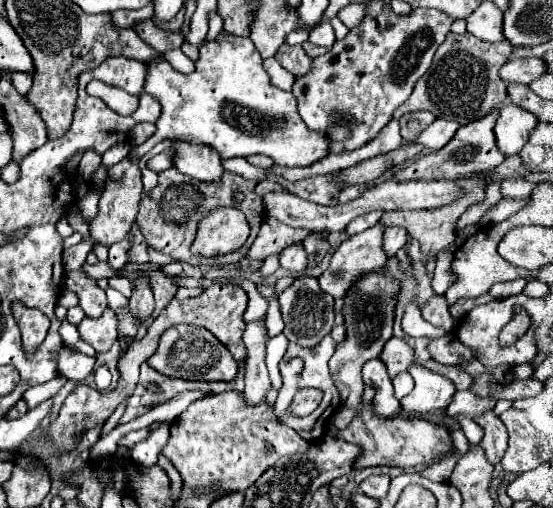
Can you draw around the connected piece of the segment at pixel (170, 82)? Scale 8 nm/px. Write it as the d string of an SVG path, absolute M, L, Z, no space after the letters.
M222 31L214 41L208 41L200 49L196 69L190 75L172 69L172 65L168 65L164 57L154 57L152 61L148 61L146 71L148 73L144 81L144 91L154 99L158 99L158 103L162 105L162 115L156 121L156 133L142 145L132 145L130 153L136 157L146 155L156 143L168 137L184 139L192 143L206 143L214 147L218 153L222 153L224 159L262 153L272 157L276 165L284 165L284 167L306 167L326 157L328 139L322 133L308 131L308 127L304 125L304 121L296 111L296 99L292 97L292 93L286 93L270 85L270 79L262 67L262 57L260 53L256 53L256 47L252 45L250 39L232 37Z

